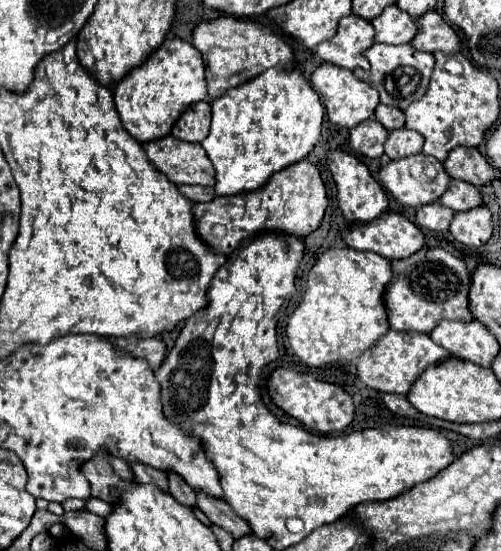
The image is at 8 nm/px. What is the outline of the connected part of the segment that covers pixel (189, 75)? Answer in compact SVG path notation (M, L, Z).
M166 39L144 65L132 69L114 87L114 105L118 109L124 129L138 141L148 143L170 135L172 125L178 117L198 101L206 99L206 79L204 61L196 47L182 39Z

